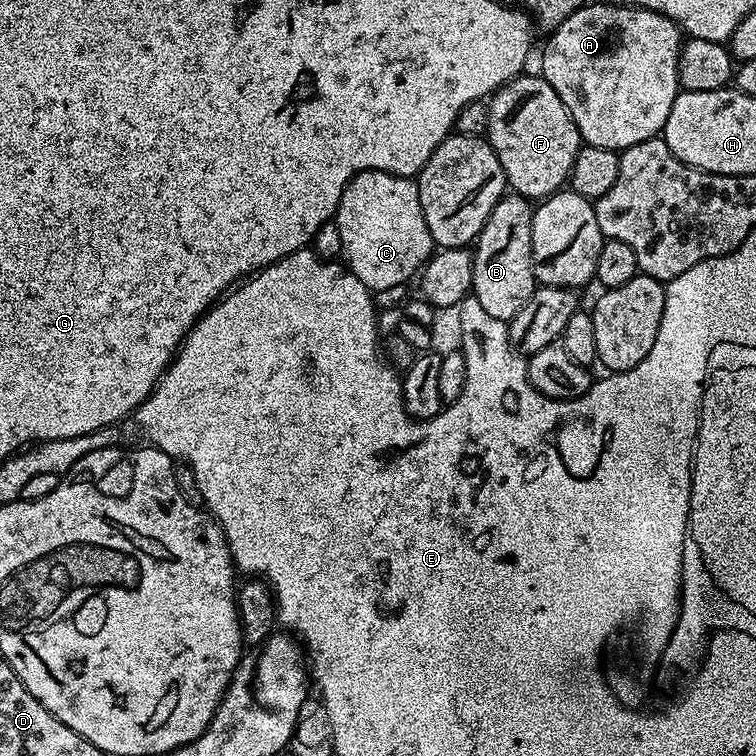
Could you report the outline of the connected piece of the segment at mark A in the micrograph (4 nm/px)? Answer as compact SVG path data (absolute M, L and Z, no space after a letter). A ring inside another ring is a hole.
M588 2L551 29L549 36L552 37L544 44L538 72L554 86L554 94L562 98L584 144L623 150L638 146L638 142L655 140L663 133L666 118L670 118L670 106L674 106L676 93L681 91L678 62L682 29L679 24L654 10L618 6L614 2Z

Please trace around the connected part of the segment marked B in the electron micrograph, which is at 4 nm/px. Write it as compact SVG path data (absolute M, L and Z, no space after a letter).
M515 194L501 196L474 242L476 246L480 245L480 249L472 252L474 278L471 295L479 296L482 310L494 318L505 322L512 320L514 314L530 302L532 291L538 286L530 263L529 201Z

